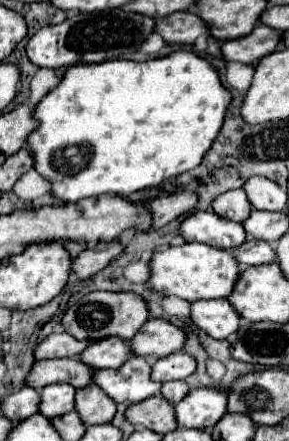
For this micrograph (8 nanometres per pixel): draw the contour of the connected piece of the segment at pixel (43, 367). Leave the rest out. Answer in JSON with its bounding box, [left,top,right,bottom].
[28,357,94,391]

